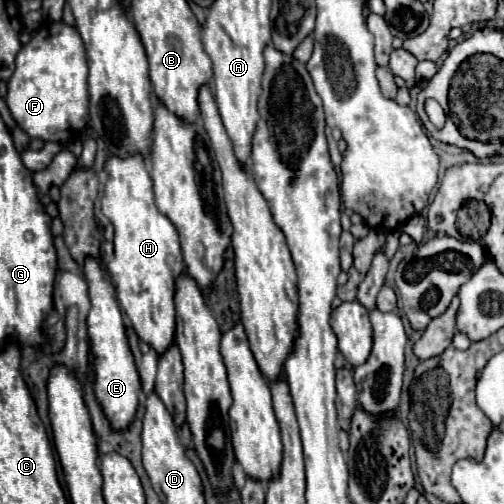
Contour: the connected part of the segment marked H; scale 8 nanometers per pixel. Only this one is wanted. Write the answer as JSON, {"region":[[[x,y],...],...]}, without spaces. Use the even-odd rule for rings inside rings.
{"region":[[[140,153],[126,159],[110,155],[106,161],[108,181],[102,199],[102,213],[114,225],[114,259],[108,263],[108,273],[118,291],[118,303],[130,319],[136,335],[148,343],[158,355],[162,355],[172,343],[176,333],[174,291],[176,277],[184,271],[180,241],[176,227],[156,211],[152,195],[152,179],[146,169],[146,161]]]}

